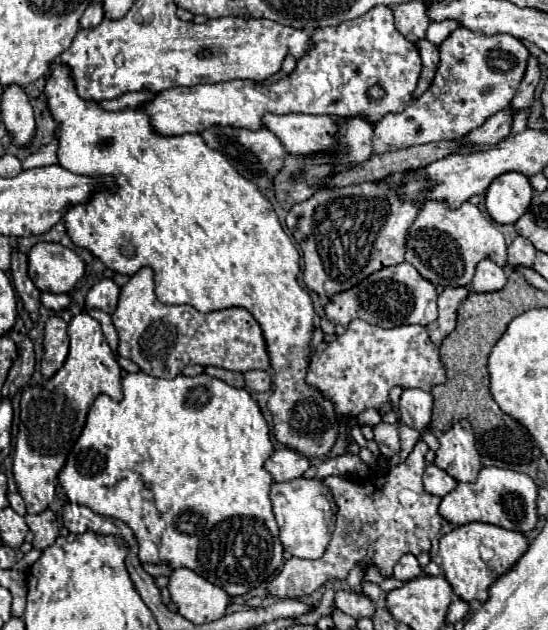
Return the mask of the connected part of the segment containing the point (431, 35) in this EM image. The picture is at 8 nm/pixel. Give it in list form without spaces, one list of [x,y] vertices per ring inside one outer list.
[[[431,22],[429,28],[427,28],[425,38],[427,38],[429,42],[433,42],[433,44],[439,46],[455,28],[459,28],[457,22]]]

